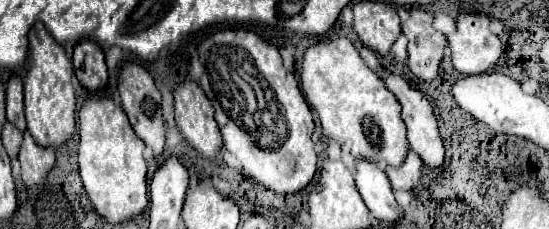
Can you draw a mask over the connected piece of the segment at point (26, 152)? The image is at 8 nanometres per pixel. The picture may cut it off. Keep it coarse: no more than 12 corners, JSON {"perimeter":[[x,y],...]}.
{"perimeter":[[30,132],[18,152],[26,186],[44,182],[54,150],[40,148]]}

